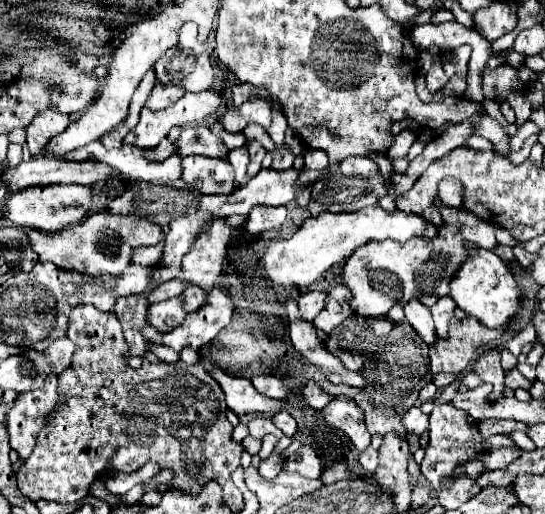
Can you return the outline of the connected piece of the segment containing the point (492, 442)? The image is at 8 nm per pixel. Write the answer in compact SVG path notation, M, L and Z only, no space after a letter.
M503 434L493 435L492 438L486 439L482 442L484 448L496 448L496 447L513 447L516 446L514 441L508 439Z

